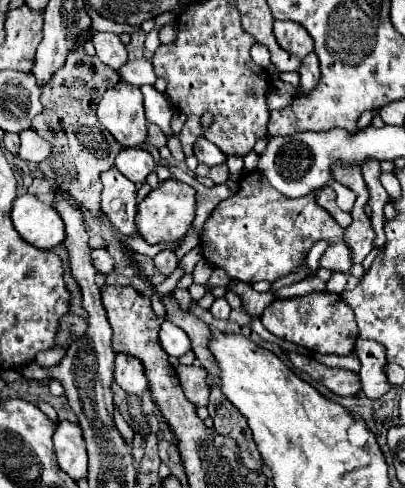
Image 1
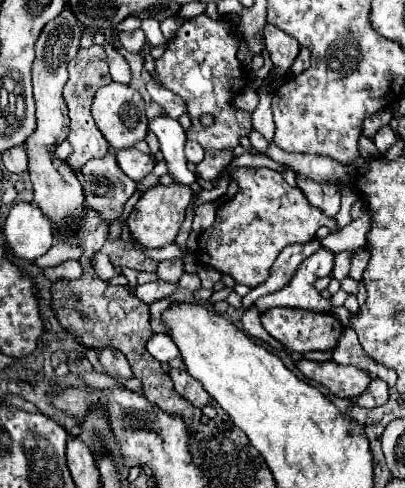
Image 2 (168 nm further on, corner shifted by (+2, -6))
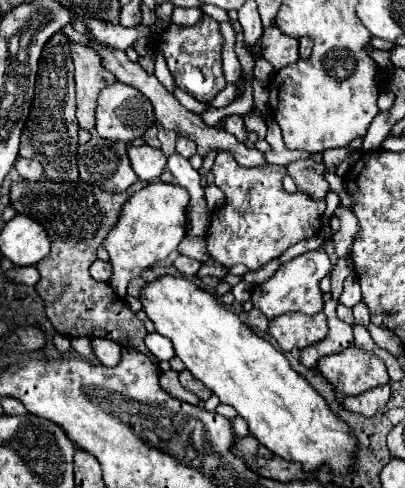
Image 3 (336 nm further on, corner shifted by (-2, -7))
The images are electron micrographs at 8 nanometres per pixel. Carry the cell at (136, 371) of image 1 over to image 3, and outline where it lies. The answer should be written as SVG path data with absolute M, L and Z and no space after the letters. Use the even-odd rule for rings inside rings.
M94 338L92 346L94 346L94 354L98 356L98 360L104 366L116 366L116 364L120 364L120 360L122 360L122 348L120 348L120 344L114 344L112 340Z

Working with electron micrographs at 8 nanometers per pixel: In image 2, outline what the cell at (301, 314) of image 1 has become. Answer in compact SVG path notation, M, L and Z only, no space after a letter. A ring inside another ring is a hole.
M270 309L262 313L262 327L278 339L288 351L306 353L306 351L328 351L338 345L338 339L344 331L342 323L330 313L308 313L304 309Z

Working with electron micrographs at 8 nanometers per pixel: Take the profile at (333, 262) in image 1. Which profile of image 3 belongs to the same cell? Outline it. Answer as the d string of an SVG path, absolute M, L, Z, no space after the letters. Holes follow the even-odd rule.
M322 248L314 250L314 252L306 252L302 256L296 256L288 264L280 266L278 272L268 282L264 282L252 290L252 304L268 318L280 316L284 312L318 314L318 312L322 312L322 306L324 306L320 280L326 274L330 274L330 270L332 270L332 262Z

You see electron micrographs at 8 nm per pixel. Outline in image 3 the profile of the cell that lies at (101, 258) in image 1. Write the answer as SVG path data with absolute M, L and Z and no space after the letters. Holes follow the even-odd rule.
M96 260L92 266L90 266L90 276L100 280L100 282L108 282L110 276L112 276L112 266L110 262L104 262L104 260Z

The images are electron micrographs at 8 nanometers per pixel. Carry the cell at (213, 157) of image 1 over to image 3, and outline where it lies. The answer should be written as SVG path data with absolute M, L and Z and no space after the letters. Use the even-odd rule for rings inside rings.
M178 138L176 140L176 150L178 150L178 154L182 154L184 158L190 158L190 156L194 156L196 154L196 144L192 142L192 140L186 140L186 138Z

